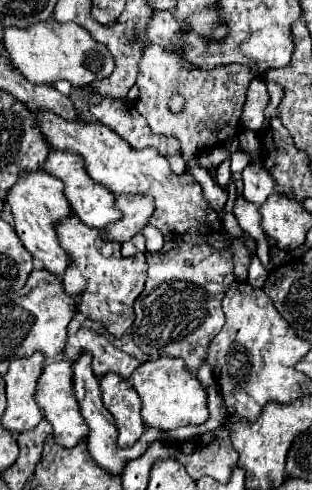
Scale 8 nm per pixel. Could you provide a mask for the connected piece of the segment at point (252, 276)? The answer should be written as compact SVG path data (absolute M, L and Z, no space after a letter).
M254 256L252 264L250 264L250 274L248 274L247 282L250 282L253 287L262 288L267 277L268 271L262 268L260 260Z

